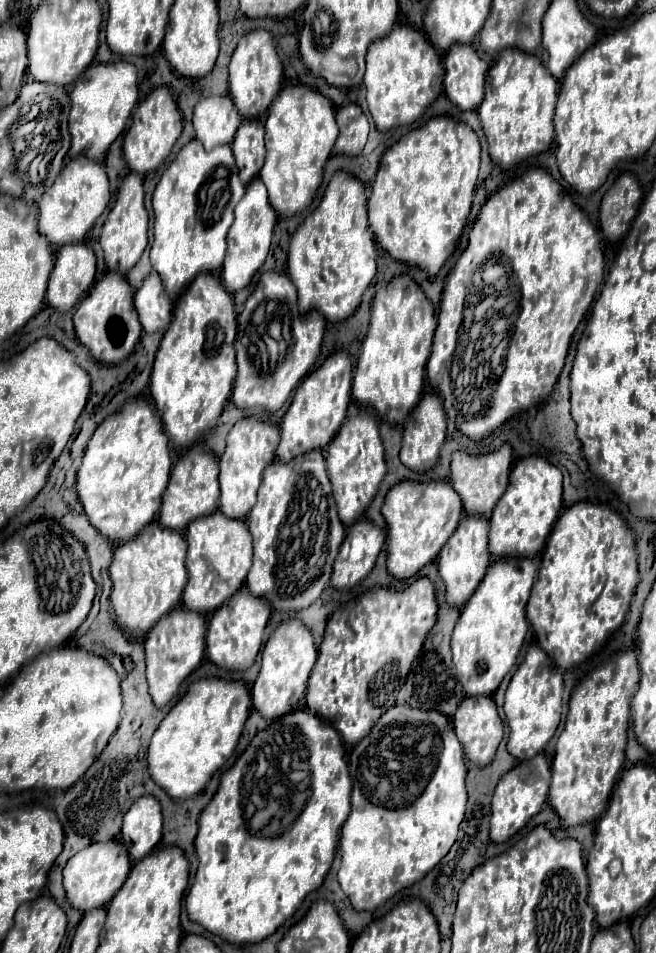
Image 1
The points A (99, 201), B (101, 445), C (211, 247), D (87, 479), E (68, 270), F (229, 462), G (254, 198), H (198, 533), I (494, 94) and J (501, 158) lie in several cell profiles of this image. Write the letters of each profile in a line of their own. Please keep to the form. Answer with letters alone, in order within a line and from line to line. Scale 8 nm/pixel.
A
B D
C
E
F
G
H
I J

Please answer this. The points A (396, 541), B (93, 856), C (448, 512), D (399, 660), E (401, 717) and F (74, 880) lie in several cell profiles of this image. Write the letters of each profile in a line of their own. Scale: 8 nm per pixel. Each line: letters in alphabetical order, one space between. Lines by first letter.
A C
B F
D
E

